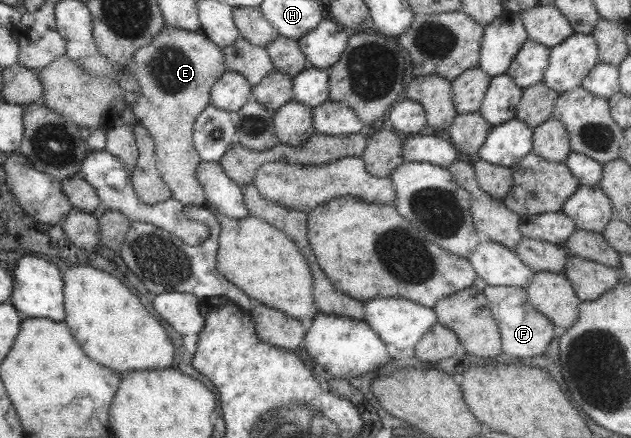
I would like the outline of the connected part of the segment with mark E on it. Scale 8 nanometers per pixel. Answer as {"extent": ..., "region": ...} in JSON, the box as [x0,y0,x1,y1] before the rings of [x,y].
{"extent":[126,27,226,205],"region":[[[164,27],[149,44],[139,47],[126,69],[138,85],[132,113],[153,141],[155,168],[170,190],[171,198],[184,205],[204,205],[205,195],[196,177],[199,155],[193,146],[193,125],[208,104],[210,87],[226,70],[224,55],[200,31]]]}

